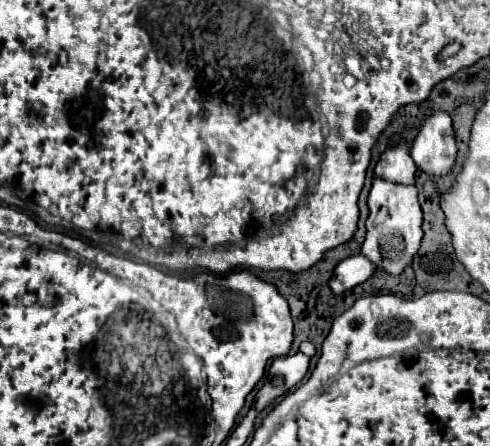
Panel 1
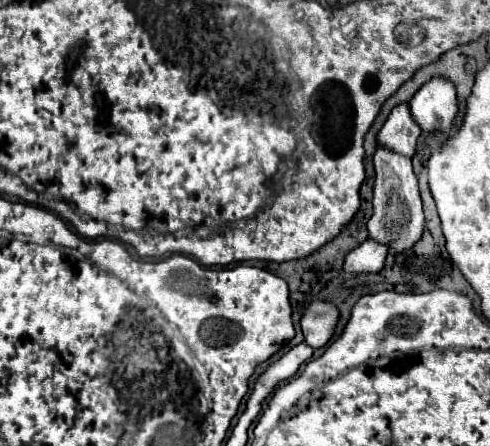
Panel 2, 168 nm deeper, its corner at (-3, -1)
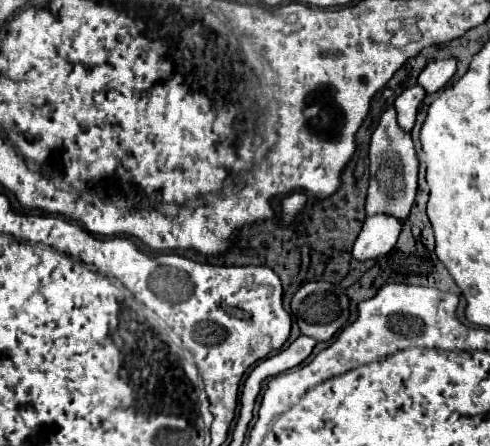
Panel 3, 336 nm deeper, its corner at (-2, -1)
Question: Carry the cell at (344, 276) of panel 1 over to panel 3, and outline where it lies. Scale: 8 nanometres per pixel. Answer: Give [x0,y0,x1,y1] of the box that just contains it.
[353,214,403,260]

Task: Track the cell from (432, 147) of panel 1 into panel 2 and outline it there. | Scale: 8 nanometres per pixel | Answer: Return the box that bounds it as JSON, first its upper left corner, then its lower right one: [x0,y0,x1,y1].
[410,78,458,134]

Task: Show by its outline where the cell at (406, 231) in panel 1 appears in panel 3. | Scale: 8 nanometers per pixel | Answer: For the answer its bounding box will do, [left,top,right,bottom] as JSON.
[367,106,419,220]

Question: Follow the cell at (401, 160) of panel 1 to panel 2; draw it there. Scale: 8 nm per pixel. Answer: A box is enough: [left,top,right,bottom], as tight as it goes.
[378,104,420,158]

